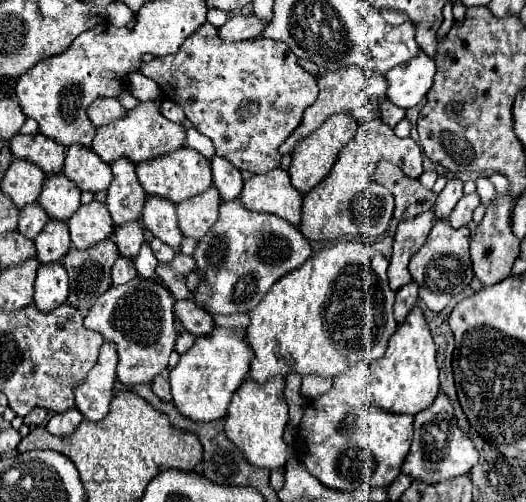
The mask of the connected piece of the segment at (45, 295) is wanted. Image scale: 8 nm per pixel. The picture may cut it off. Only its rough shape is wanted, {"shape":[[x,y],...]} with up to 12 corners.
{"shape":[[60,262],[42,264],[34,304],[50,312],[68,298],[68,274]]}

